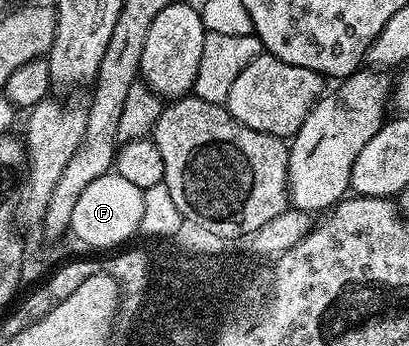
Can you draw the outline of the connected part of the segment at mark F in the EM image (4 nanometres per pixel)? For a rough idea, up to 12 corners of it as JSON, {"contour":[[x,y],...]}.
{"contour":[[115,171],[82,191],[71,236],[94,249],[138,233],[144,190]]}

